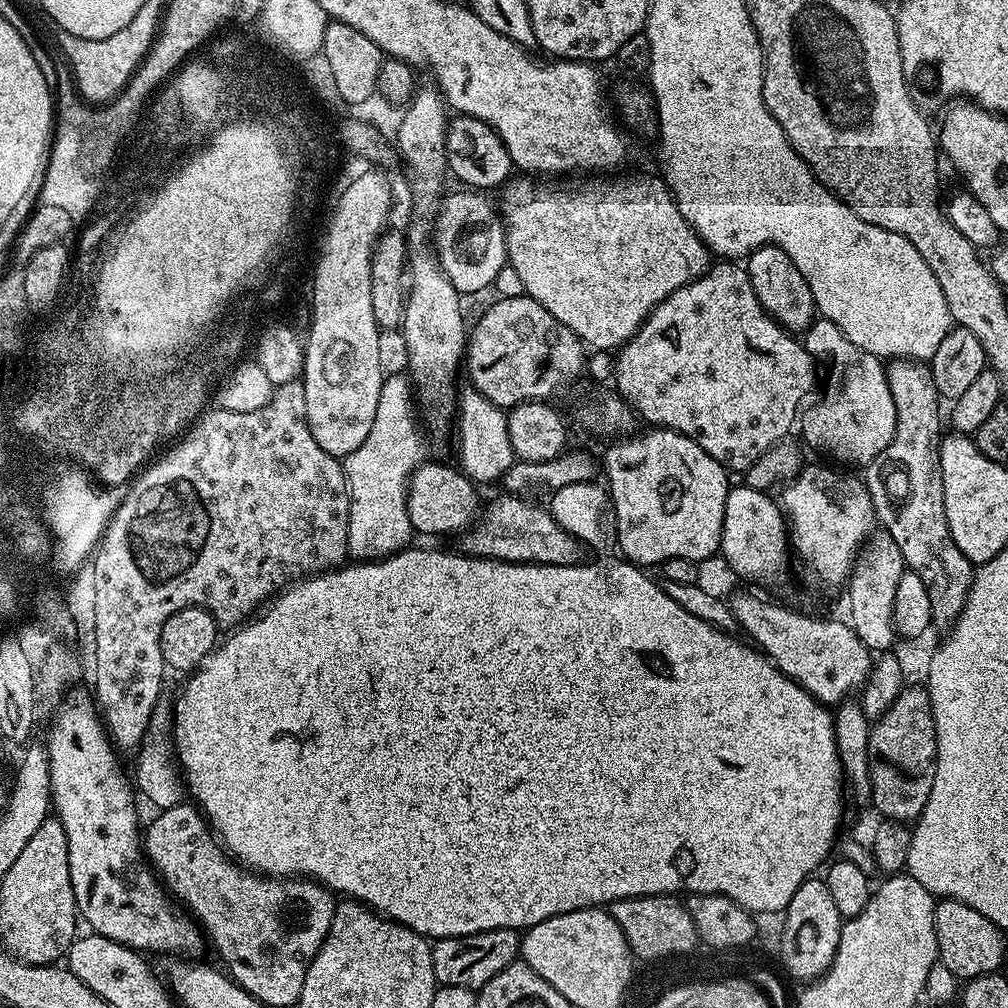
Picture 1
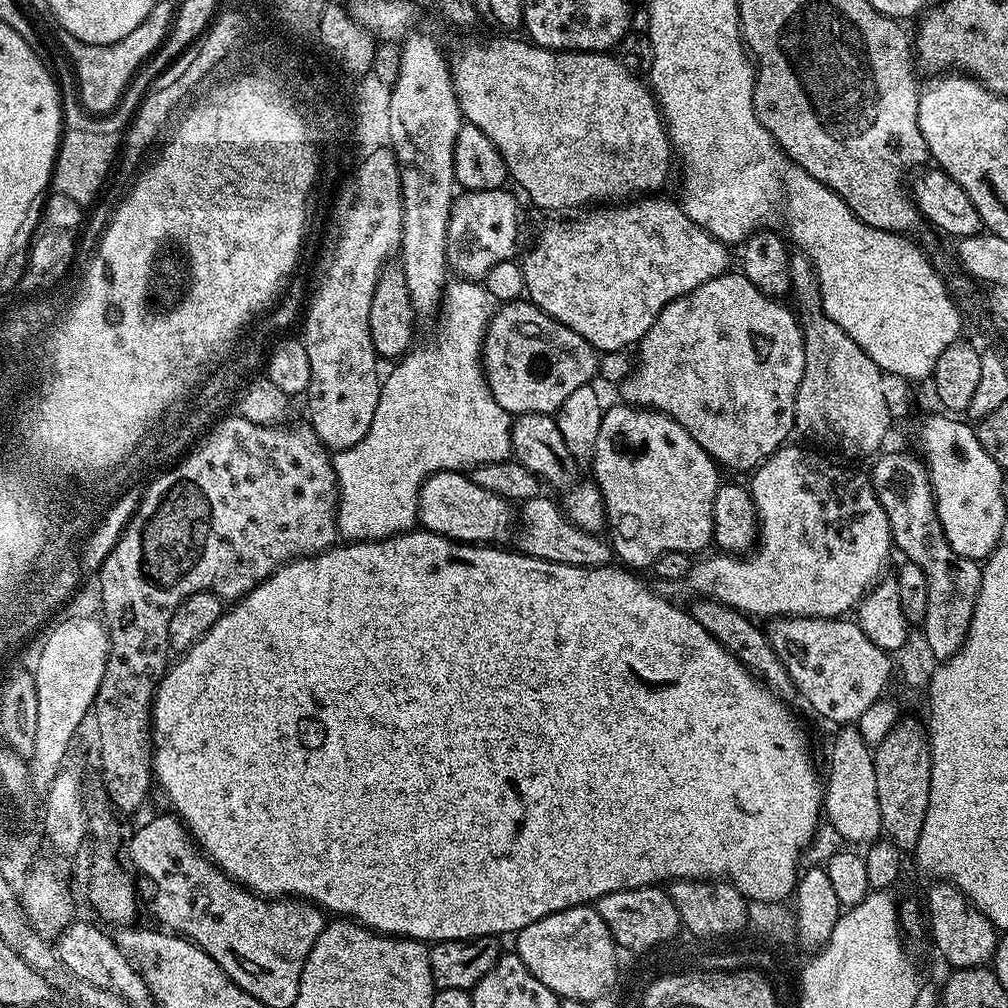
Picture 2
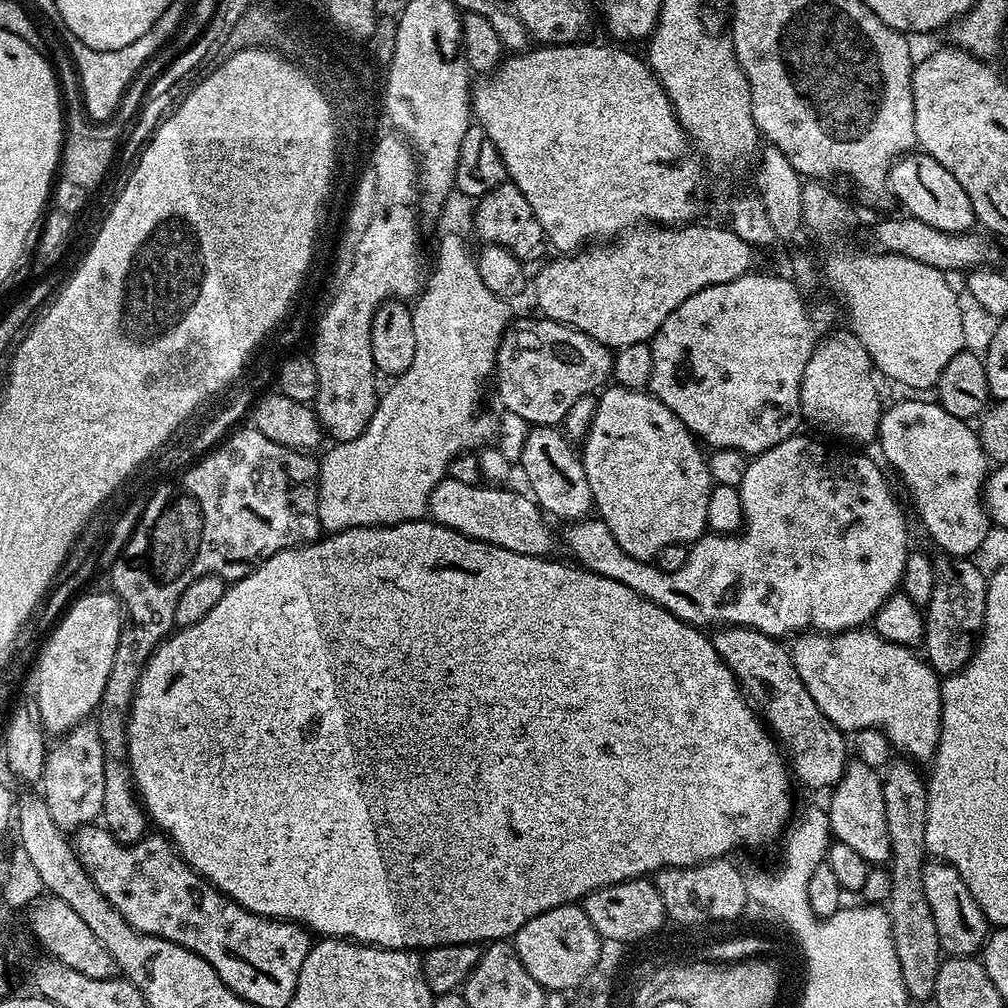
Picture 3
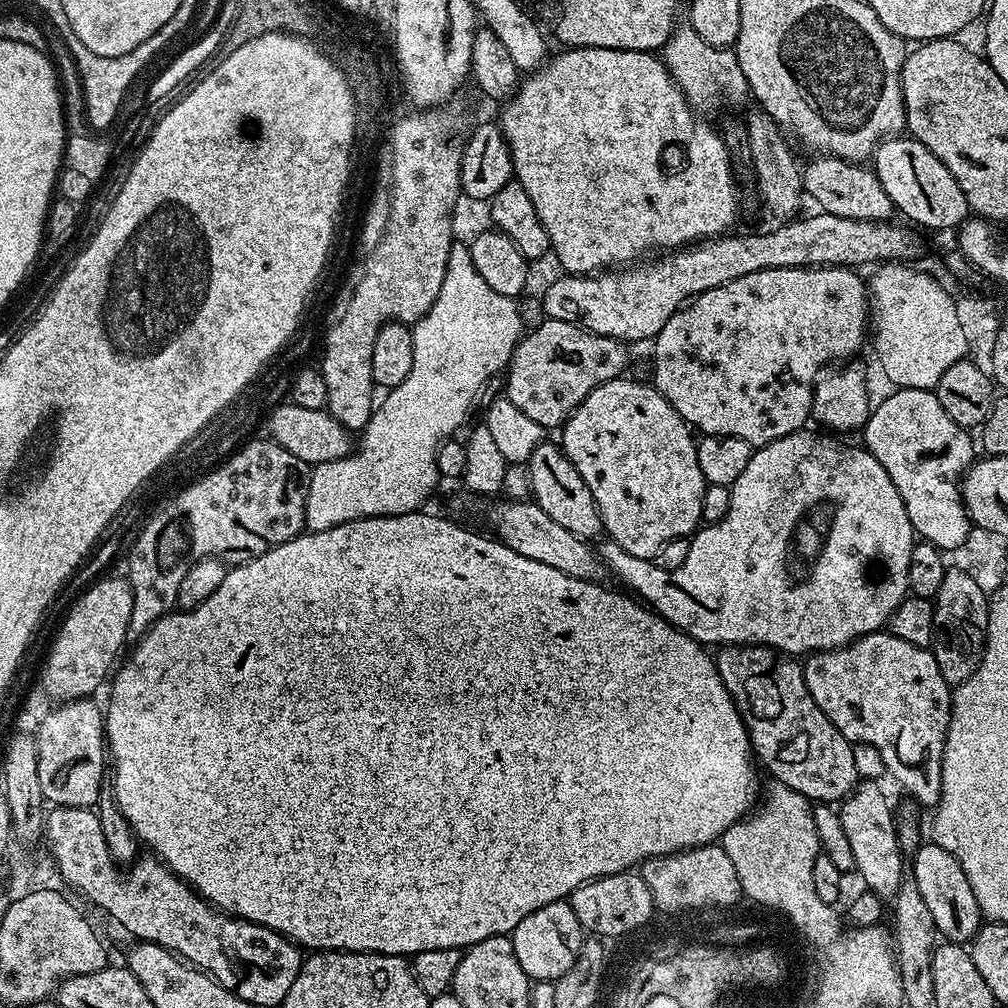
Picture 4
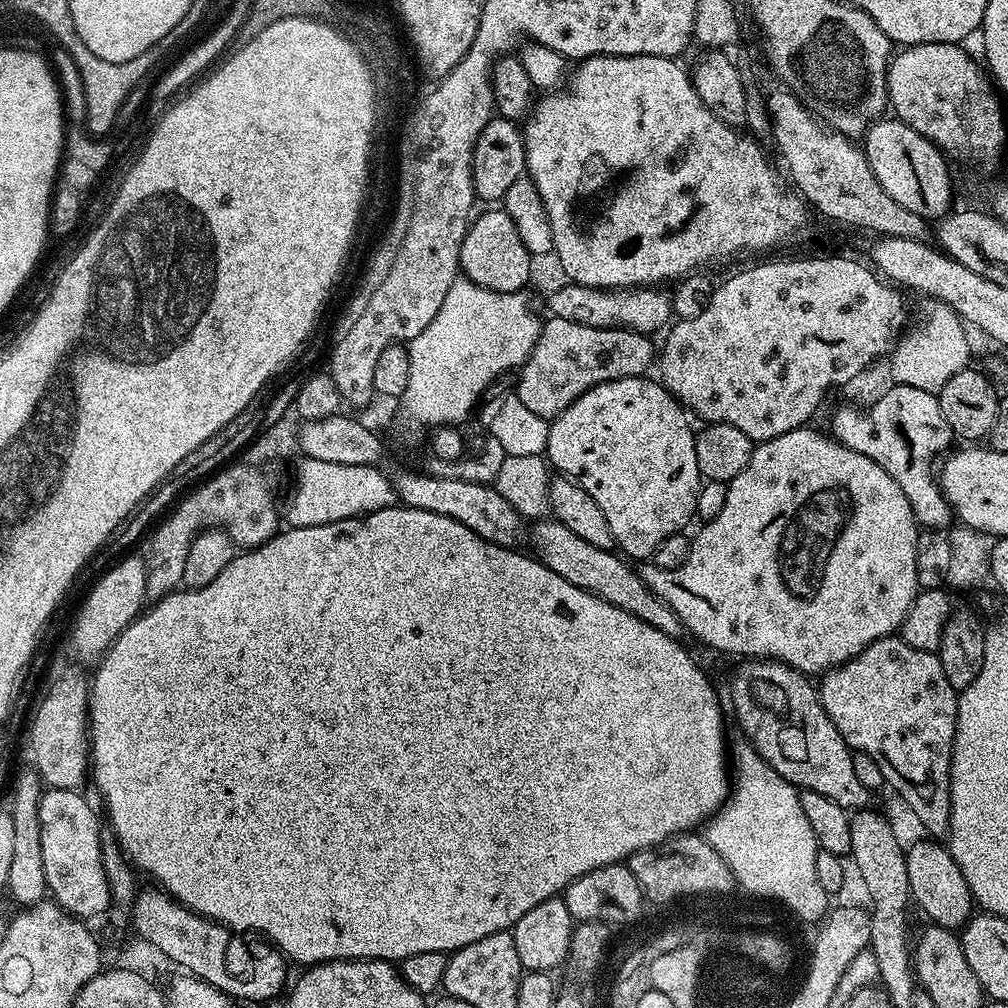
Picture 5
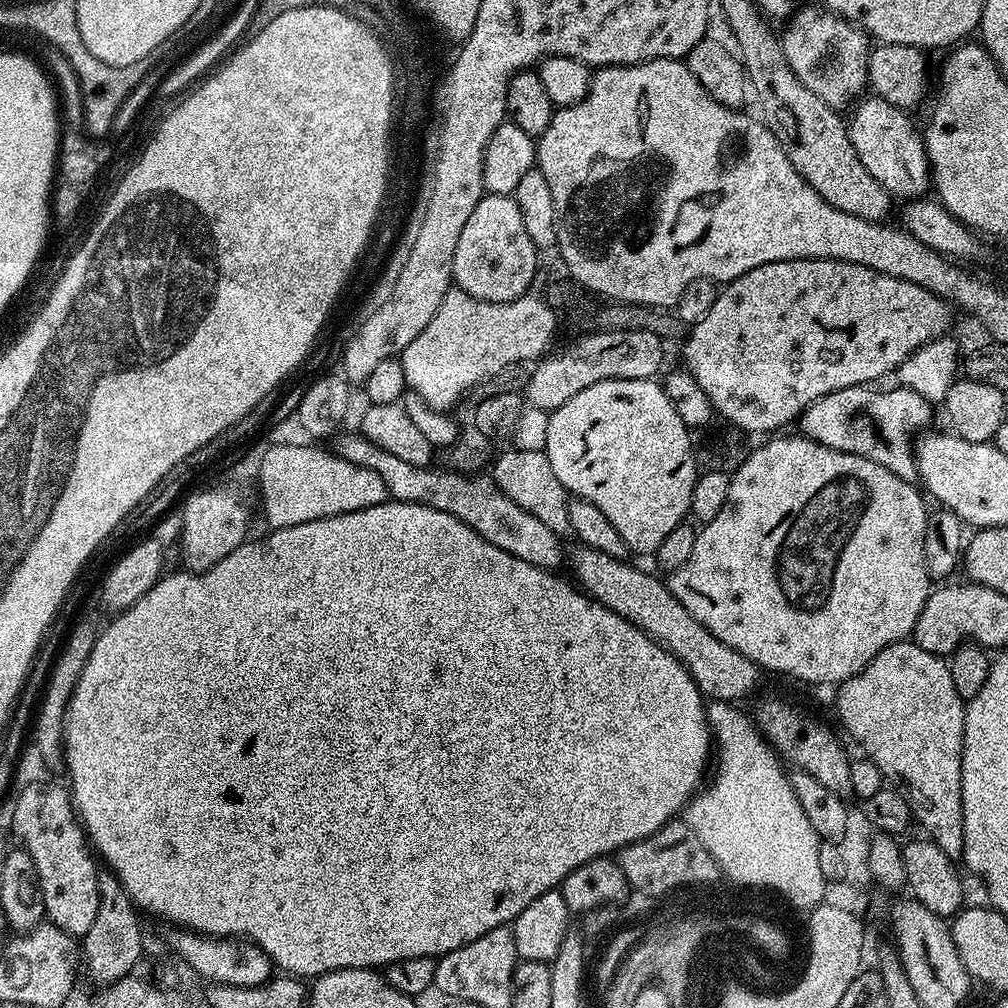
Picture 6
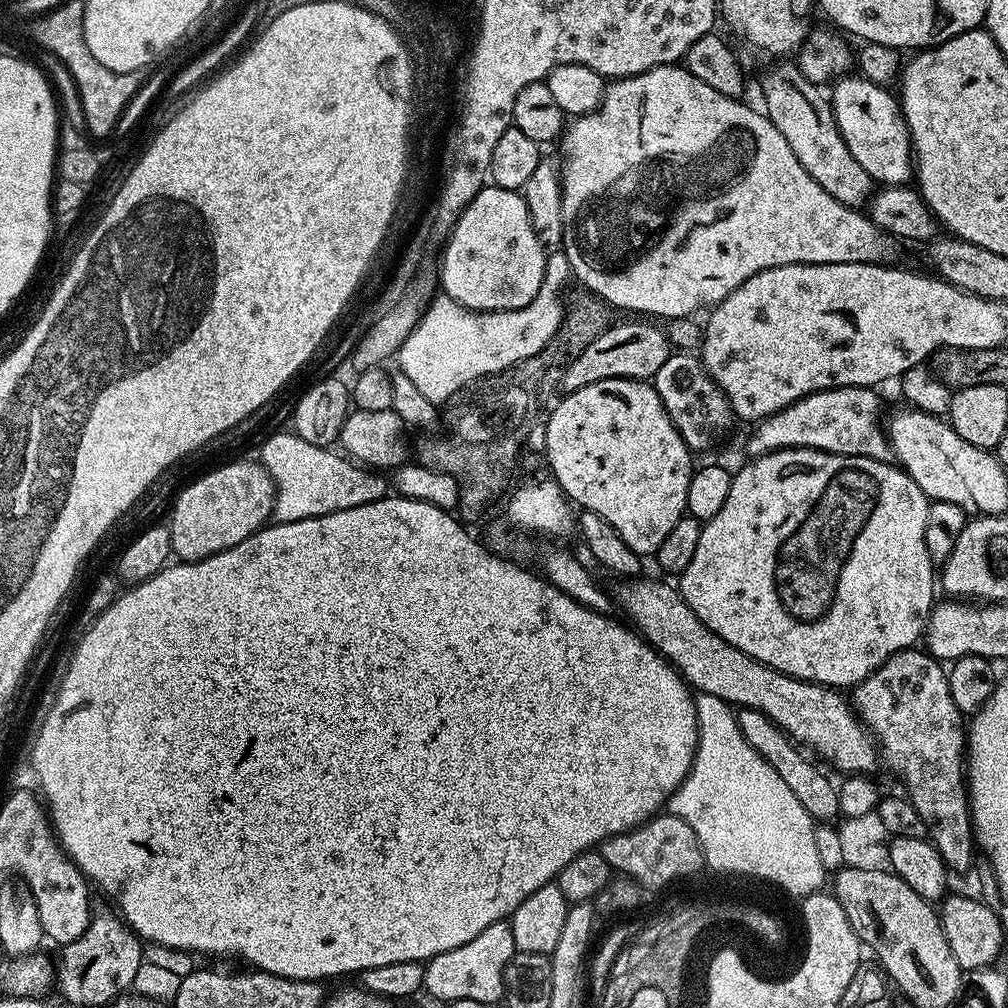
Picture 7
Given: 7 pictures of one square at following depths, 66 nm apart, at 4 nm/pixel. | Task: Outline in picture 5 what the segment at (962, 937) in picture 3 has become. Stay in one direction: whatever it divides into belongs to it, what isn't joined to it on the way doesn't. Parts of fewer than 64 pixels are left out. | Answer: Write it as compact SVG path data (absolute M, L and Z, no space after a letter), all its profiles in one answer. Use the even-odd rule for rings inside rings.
M923 838L917 844L908 844L906 848L906 874L911 899L929 916L931 923L938 928L963 929L974 915L972 891L958 870L958 862L948 852L943 843L932 838Z

